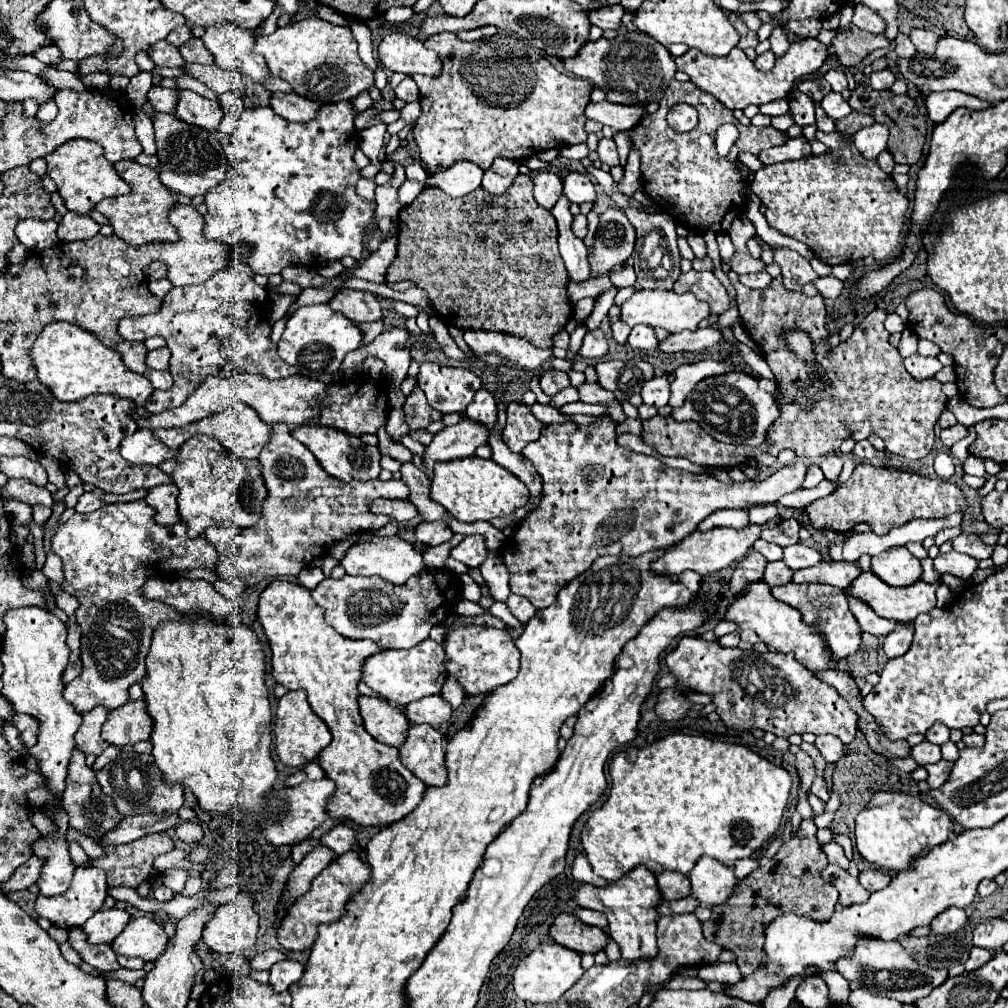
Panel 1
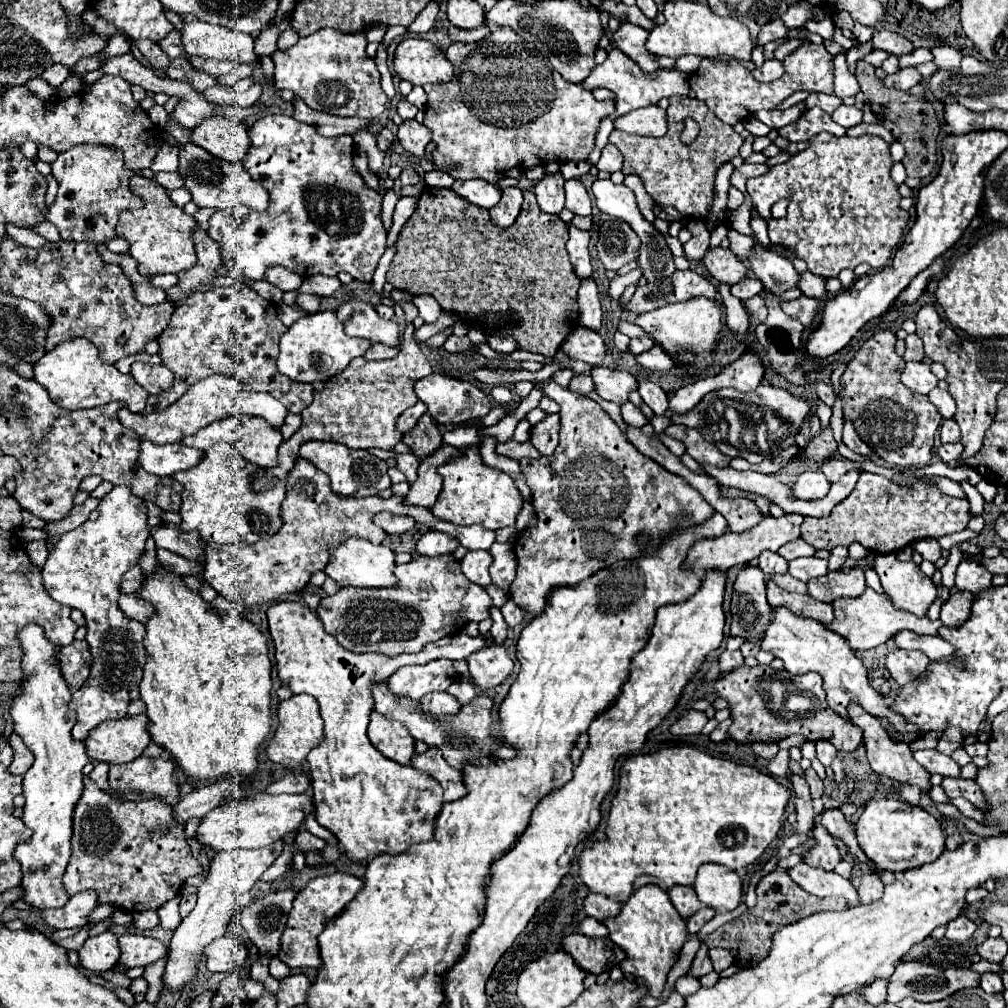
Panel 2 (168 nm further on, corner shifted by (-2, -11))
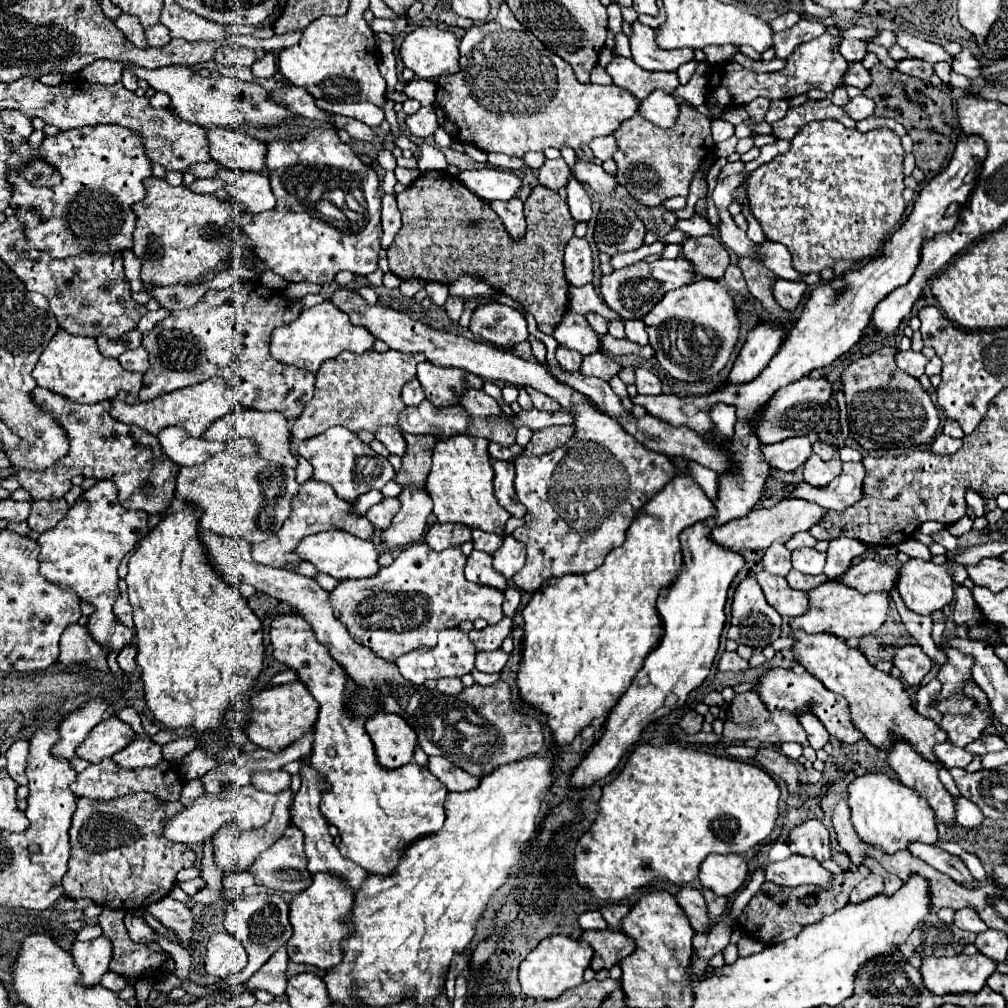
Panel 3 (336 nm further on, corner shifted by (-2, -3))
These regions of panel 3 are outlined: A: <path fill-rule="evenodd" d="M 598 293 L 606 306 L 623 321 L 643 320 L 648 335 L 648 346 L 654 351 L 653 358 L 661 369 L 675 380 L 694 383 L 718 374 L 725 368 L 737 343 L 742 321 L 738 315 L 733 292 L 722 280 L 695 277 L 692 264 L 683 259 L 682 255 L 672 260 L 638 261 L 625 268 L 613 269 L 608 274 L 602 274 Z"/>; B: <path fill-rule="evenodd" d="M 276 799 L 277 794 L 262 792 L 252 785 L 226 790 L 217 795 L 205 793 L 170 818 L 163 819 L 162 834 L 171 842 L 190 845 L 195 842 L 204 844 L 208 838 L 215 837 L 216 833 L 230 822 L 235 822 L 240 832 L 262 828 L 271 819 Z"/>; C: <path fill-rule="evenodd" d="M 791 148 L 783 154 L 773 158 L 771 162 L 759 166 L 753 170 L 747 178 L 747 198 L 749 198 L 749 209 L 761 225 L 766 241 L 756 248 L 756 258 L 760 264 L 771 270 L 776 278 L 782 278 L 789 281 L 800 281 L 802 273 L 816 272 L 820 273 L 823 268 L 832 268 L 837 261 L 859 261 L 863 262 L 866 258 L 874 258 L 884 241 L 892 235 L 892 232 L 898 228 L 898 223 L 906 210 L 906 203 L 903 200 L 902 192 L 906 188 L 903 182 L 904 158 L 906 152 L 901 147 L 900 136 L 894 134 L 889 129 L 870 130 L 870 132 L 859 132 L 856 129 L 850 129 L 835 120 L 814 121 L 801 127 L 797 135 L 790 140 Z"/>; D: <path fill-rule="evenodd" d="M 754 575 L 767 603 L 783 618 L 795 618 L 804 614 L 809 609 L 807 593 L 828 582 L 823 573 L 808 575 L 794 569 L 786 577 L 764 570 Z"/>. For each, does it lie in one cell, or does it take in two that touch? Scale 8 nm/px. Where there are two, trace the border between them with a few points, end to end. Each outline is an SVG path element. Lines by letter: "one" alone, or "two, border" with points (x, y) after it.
A: two, border (695, 277), (690, 283), (667, 291), (641, 318)
B: one
C: two, border (766, 241), (781, 243), (790, 254), (792, 266), (800, 274)
D: two, border (786, 577), (786, 582), (791, 588), (802, 590), (806, 593)

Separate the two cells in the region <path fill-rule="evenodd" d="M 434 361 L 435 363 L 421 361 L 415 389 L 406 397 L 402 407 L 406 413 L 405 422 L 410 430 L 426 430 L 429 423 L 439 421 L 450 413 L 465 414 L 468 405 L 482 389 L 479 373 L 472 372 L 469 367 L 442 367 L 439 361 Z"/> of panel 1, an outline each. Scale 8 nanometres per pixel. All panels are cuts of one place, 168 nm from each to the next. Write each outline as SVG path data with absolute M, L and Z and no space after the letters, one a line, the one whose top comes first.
M434 360L435 363L425 363L421 361L419 368L419 375L417 375L417 383L424 396L427 398L427 403L436 412L447 416L450 413L465 414L468 405L474 400L475 395L482 389L482 379L479 373L472 372L469 367L456 368L456 367L442 367L439 361Z
M415 386L412 392L409 397L406 397L402 407L406 413L405 422L410 430L426 430L429 423L439 421L443 416L428 405L427 398L418 386Z

